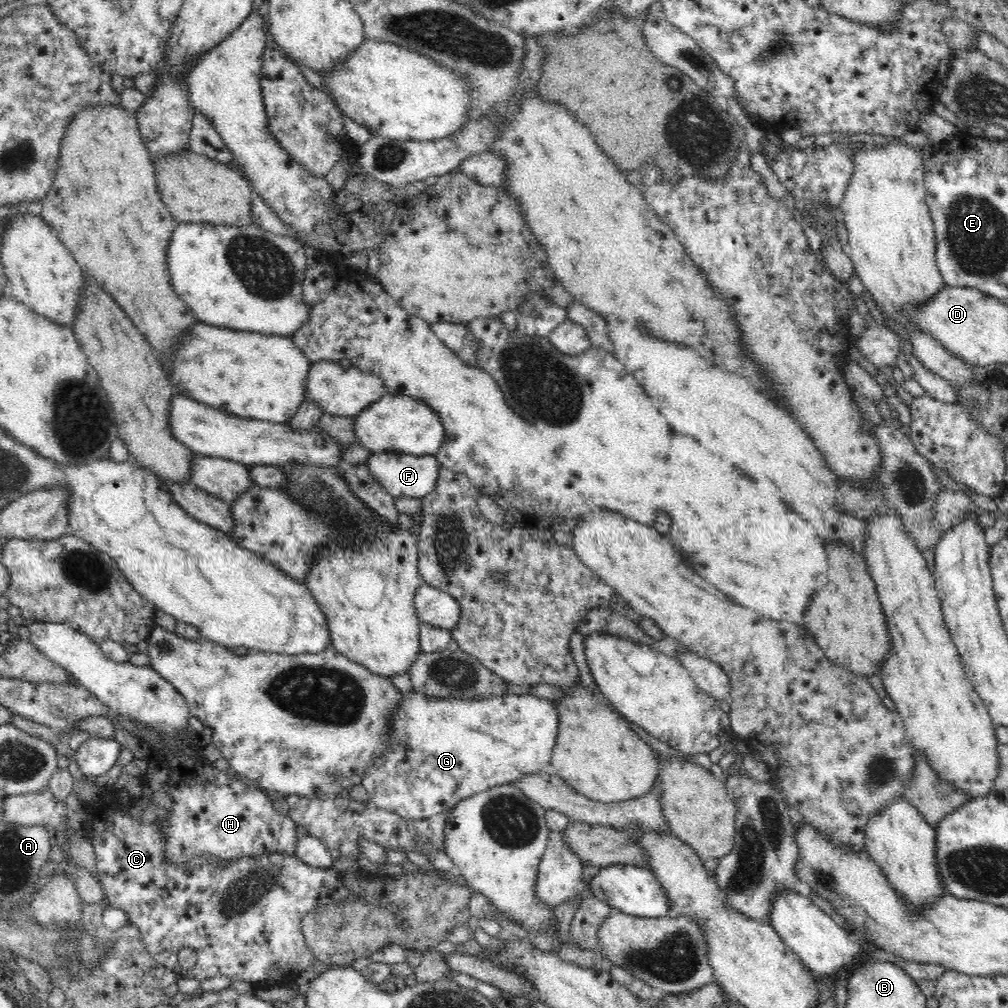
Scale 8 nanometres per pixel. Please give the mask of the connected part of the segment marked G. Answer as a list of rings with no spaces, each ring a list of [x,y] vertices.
[[[416,691],[404,693],[397,711],[389,720],[389,728],[391,728],[392,734],[390,734],[390,742],[387,742],[387,749],[381,754],[381,758],[369,762],[365,770],[365,775],[362,777],[361,784],[363,784],[367,790],[370,800],[376,807],[392,811],[406,819],[420,820],[430,818],[436,814],[440,814],[440,812],[451,810],[462,799],[472,797],[480,791],[485,791],[493,786],[503,785],[504,783],[512,783],[514,780],[520,780],[520,778],[528,776],[528,774],[542,772],[547,764],[551,764],[553,748],[558,740],[558,715],[552,700],[538,698],[530,694],[516,695],[506,693],[503,695],[492,695],[486,698],[474,697],[464,699],[456,697],[430,697]]]

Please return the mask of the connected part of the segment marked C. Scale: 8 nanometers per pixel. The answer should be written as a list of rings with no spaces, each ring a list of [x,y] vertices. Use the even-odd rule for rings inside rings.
[[[110,788],[102,790],[102,796],[97,801],[83,803],[83,808],[88,813],[88,822],[84,824],[88,836],[94,845],[94,852],[96,855],[96,877],[103,886],[105,896],[109,901],[109,906],[119,908],[123,910],[128,917],[129,922],[135,924],[142,933],[142,939],[144,945],[146,945],[146,951],[150,953],[152,958],[158,963],[162,964],[168,970],[172,970],[178,976],[183,978],[194,978],[202,982],[208,978],[214,978],[214,976],[226,976],[232,981],[242,981],[256,984],[259,982],[274,982],[281,981],[282,978],[286,978],[286,982],[292,982],[296,979],[302,971],[316,963],[316,959],[312,952],[306,945],[304,939],[303,930],[301,929],[301,922],[303,916],[306,916],[308,912],[315,909],[315,906],[326,906],[330,903],[337,903],[338,901],[345,901],[348,896],[348,888],[343,885],[342,873],[338,872],[333,867],[328,868],[315,868],[308,866],[305,862],[302,862],[298,857],[291,854],[280,854],[276,852],[274,854],[258,854],[258,856],[248,856],[248,858],[241,858],[236,860],[236,864],[228,866],[228,868],[222,868],[218,866],[219,860],[210,860],[210,858],[198,858],[198,860],[192,860],[190,866],[170,866],[166,864],[167,860],[164,860],[164,847],[165,832],[163,832],[163,824],[165,822],[159,822],[159,819],[154,820],[152,823],[140,823],[138,819],[132,819],[129,809],[132,807],[136,800],[132,798],[128,804],[121,804],[117,799],[117,796]],[[183,949],[191,949],[196,952],[197,964],[192,970],[187,970],[182,967],[181,963],[181,951]]]

